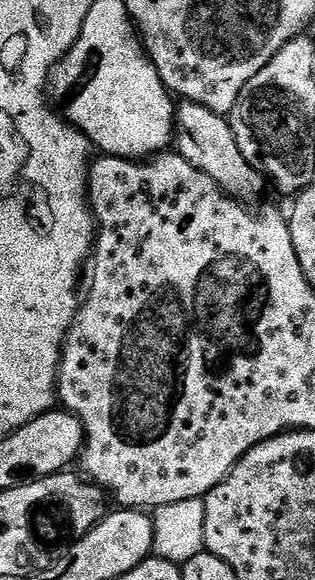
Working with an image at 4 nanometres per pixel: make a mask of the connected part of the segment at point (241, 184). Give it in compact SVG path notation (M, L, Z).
M183 101L175 110L173 145L190 165L205 171L205 175L209 175L209 179L213 179L228 197L244 203L262 199L265 178L249 159L245 159L245 155L241 155L237 135L233 135L233 127L224 114L209 111L209 107L201 107L192 101Z

